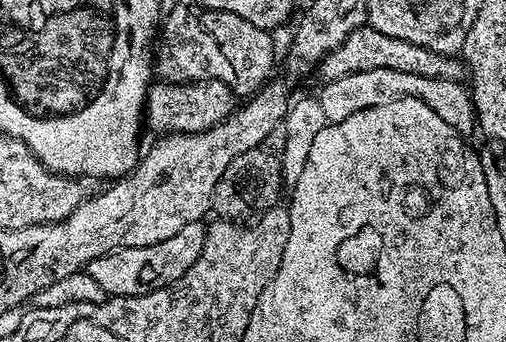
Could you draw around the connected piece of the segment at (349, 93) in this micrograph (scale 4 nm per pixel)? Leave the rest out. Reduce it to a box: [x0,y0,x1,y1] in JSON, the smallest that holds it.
[319,73,477,137]

